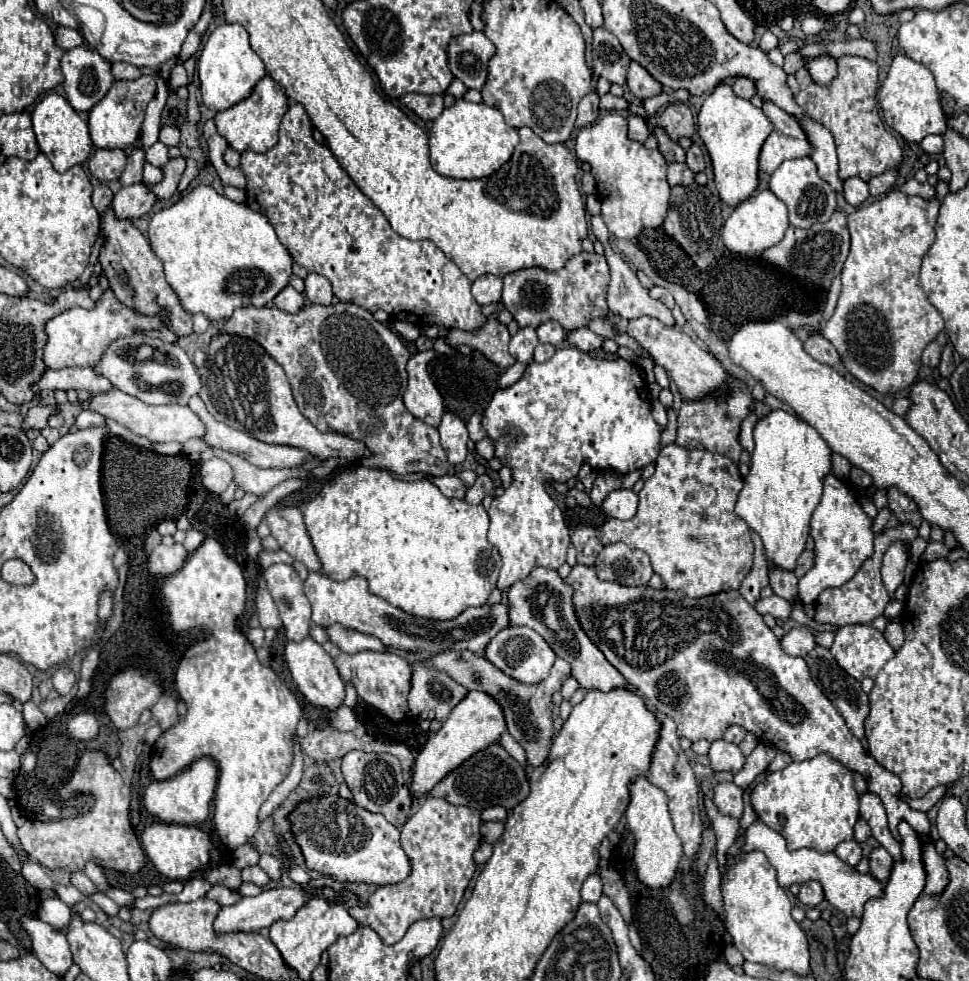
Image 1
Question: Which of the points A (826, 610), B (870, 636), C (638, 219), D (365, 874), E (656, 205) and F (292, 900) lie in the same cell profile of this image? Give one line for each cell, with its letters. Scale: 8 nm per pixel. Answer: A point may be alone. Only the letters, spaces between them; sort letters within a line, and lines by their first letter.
A
B
C E
D
F

